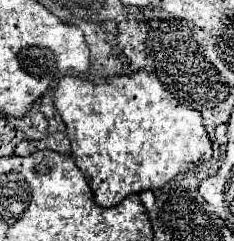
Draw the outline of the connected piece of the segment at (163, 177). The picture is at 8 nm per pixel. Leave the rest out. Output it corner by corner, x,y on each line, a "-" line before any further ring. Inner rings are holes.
139,69
131,75
115,75
101,83
65,75
57,83
53,99
71,142
71,155
87,177
91,191
95,193
95,203
101,207
115,207
131,193
159,189
183,169
203,163
213,155
201,113
181,105
151,71

